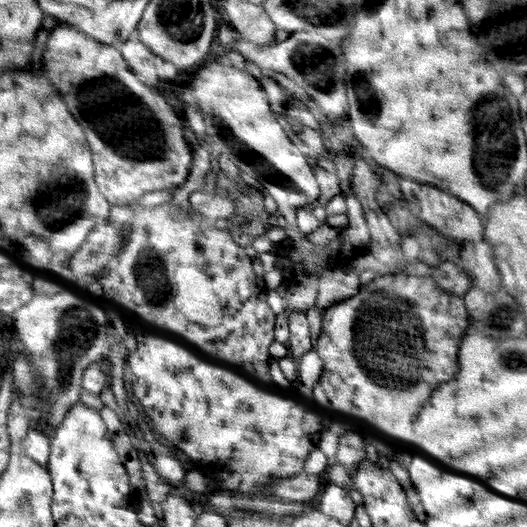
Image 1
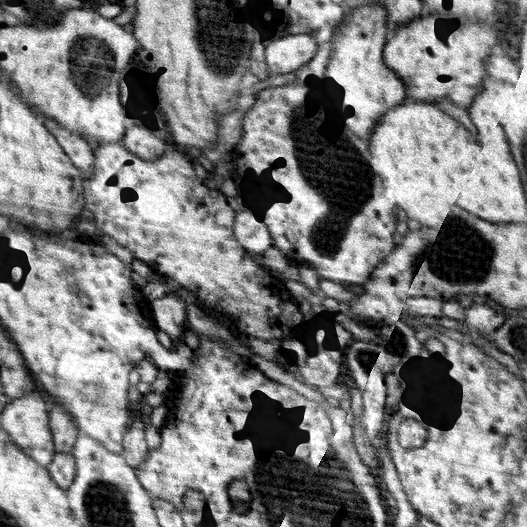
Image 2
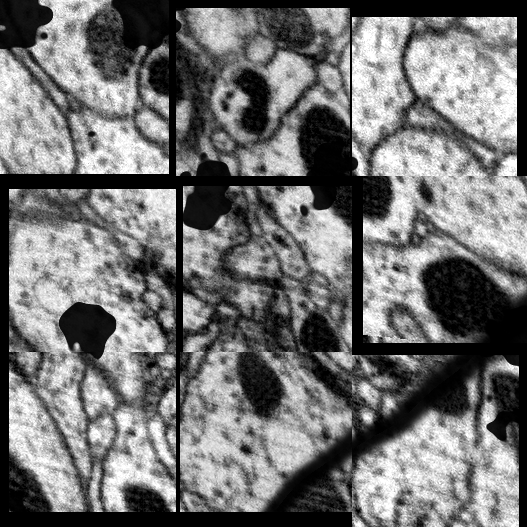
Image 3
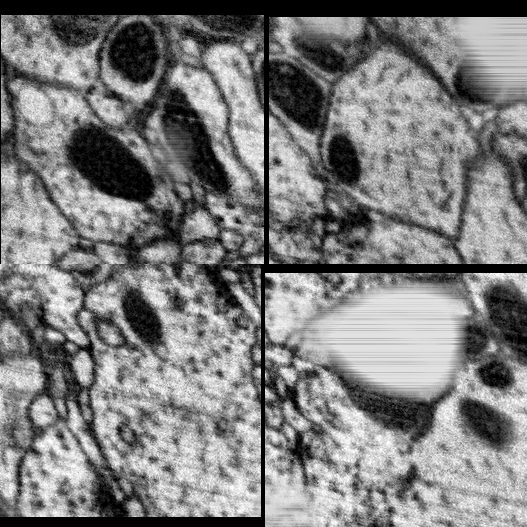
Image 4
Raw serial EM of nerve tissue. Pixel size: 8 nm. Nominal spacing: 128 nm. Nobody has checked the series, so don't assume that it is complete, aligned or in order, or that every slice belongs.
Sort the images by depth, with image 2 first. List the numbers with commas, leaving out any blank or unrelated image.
2, 3, 4, 1

